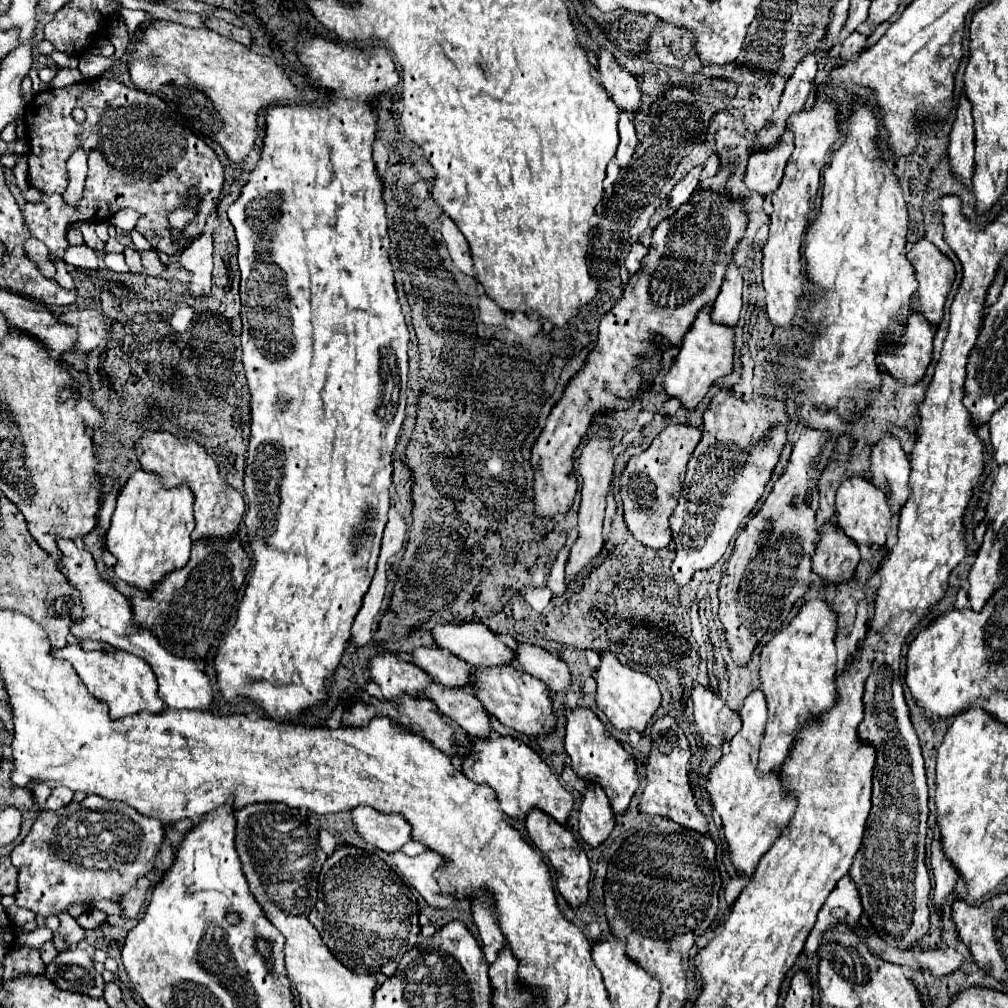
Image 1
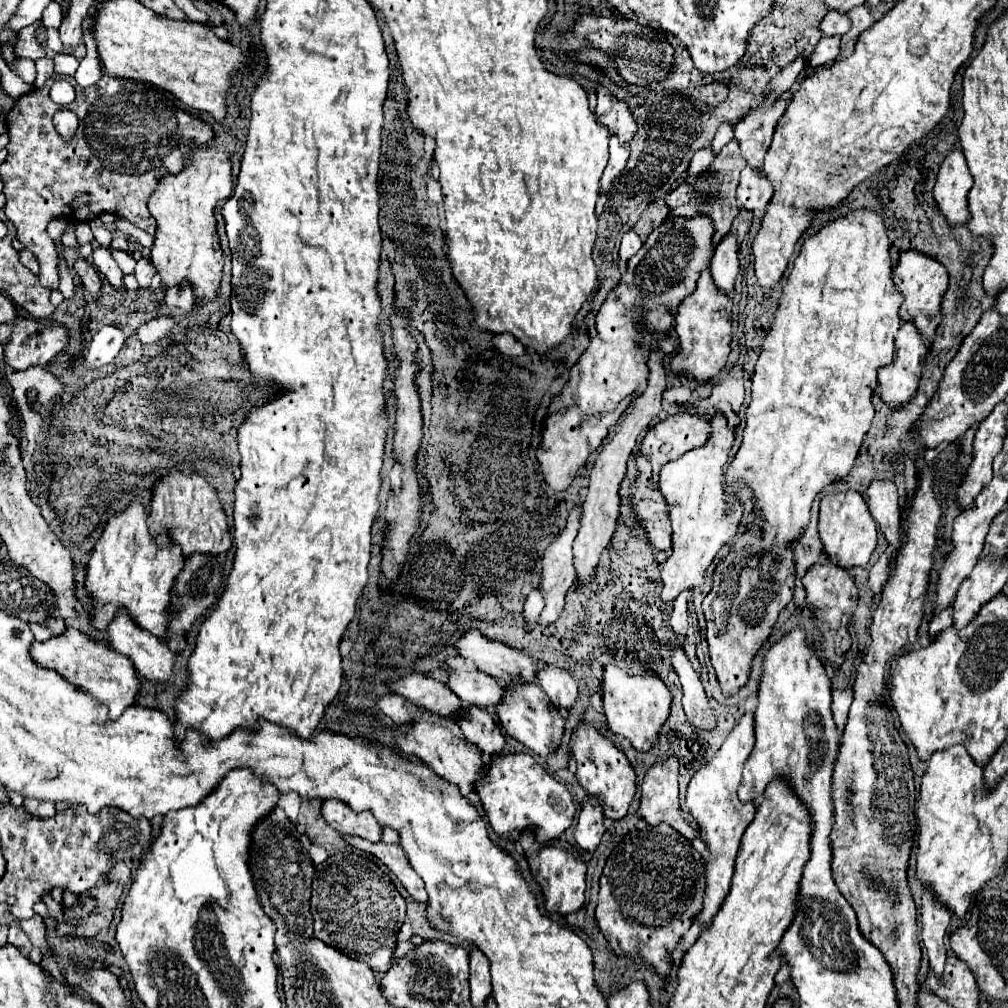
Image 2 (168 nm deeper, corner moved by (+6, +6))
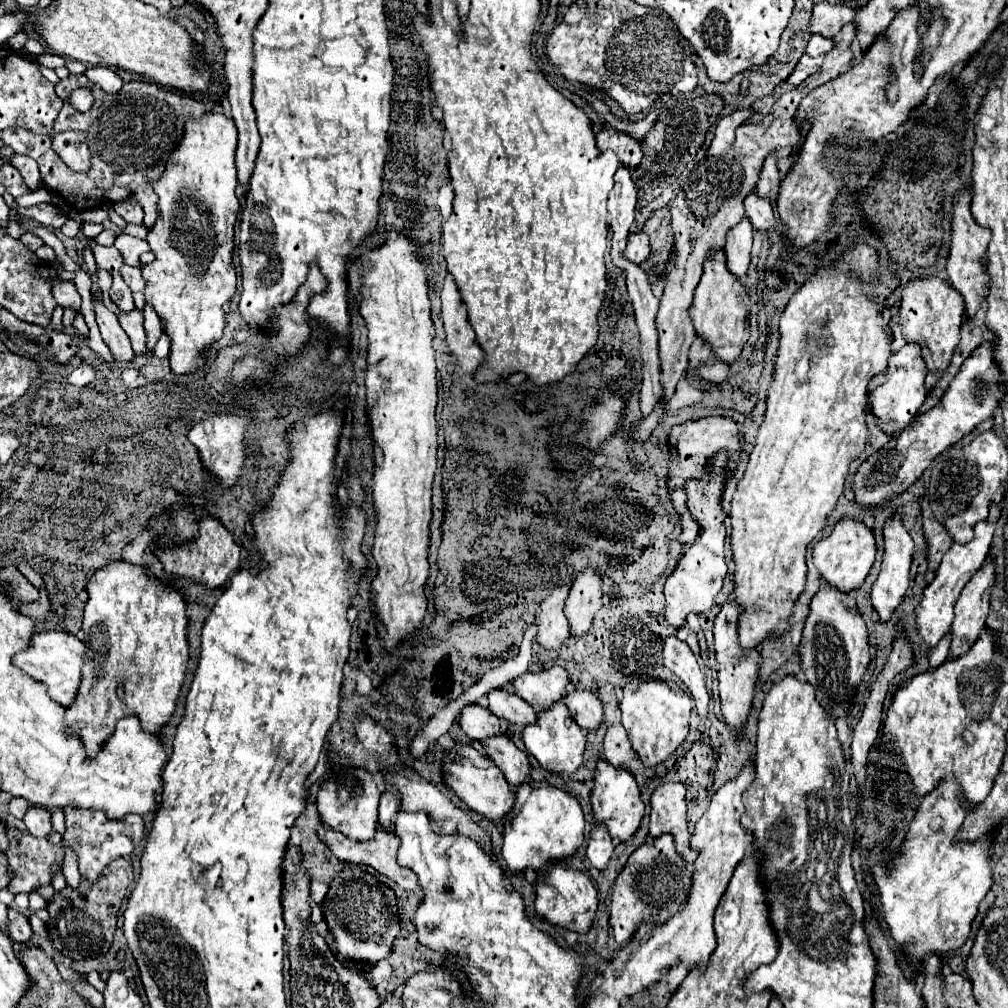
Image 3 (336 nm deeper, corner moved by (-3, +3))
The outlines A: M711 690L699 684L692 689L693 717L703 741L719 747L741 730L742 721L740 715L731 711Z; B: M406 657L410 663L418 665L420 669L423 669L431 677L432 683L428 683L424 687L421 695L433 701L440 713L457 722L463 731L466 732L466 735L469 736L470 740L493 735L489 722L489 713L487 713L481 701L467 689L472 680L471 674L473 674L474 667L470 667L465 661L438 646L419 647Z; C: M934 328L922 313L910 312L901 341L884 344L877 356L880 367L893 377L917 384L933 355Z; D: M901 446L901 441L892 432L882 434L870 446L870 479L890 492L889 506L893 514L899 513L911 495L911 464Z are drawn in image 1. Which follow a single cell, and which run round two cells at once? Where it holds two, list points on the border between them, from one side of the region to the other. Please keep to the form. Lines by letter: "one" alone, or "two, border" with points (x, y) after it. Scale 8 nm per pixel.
A: one
B: two, border (432, 681), (434, 680), (449, 687), (462, 686), (466, 688)
C: one
D: one

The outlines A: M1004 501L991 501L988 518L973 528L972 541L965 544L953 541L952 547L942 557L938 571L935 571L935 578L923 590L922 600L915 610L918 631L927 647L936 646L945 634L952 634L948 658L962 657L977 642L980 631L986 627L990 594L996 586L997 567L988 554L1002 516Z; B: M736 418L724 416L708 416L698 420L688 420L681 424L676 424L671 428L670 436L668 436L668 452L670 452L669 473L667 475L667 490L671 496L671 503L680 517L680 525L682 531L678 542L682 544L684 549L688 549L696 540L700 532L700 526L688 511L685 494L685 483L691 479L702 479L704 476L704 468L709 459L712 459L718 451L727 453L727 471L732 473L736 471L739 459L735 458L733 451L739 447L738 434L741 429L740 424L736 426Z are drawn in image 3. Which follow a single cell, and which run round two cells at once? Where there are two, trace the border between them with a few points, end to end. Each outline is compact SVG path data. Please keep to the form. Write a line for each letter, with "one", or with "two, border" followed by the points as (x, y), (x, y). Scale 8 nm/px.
A: two, border (987, 556), (962, 587), (953, 603), (951, 632)
B: one

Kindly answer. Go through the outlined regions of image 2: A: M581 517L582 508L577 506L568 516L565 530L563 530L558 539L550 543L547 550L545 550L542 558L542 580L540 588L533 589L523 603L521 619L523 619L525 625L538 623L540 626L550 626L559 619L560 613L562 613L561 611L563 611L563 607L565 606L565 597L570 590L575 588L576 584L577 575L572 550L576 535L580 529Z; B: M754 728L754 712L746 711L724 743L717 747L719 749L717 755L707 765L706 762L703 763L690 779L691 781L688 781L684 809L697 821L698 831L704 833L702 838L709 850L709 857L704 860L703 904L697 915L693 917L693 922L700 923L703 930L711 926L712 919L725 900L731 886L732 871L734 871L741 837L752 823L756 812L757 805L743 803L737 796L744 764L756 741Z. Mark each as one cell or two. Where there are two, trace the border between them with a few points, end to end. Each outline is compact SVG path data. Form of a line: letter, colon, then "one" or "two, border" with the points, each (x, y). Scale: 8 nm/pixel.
A: two, border (540, 588), (544, 604), (540, 610), (538, 622)
B: one

